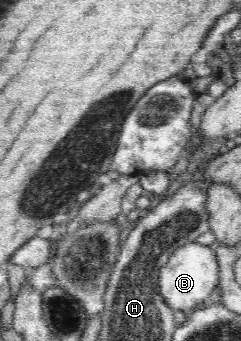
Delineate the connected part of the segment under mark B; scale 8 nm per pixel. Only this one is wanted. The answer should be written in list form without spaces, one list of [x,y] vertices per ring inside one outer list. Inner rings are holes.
[[[197,242],[185,244],[172,253],[169,261],[158,274],[159,292],[162,299],[173,310],[189,313],[202,303],[220,284],[220,267],[214,253],[214,247],[203,246]]]

